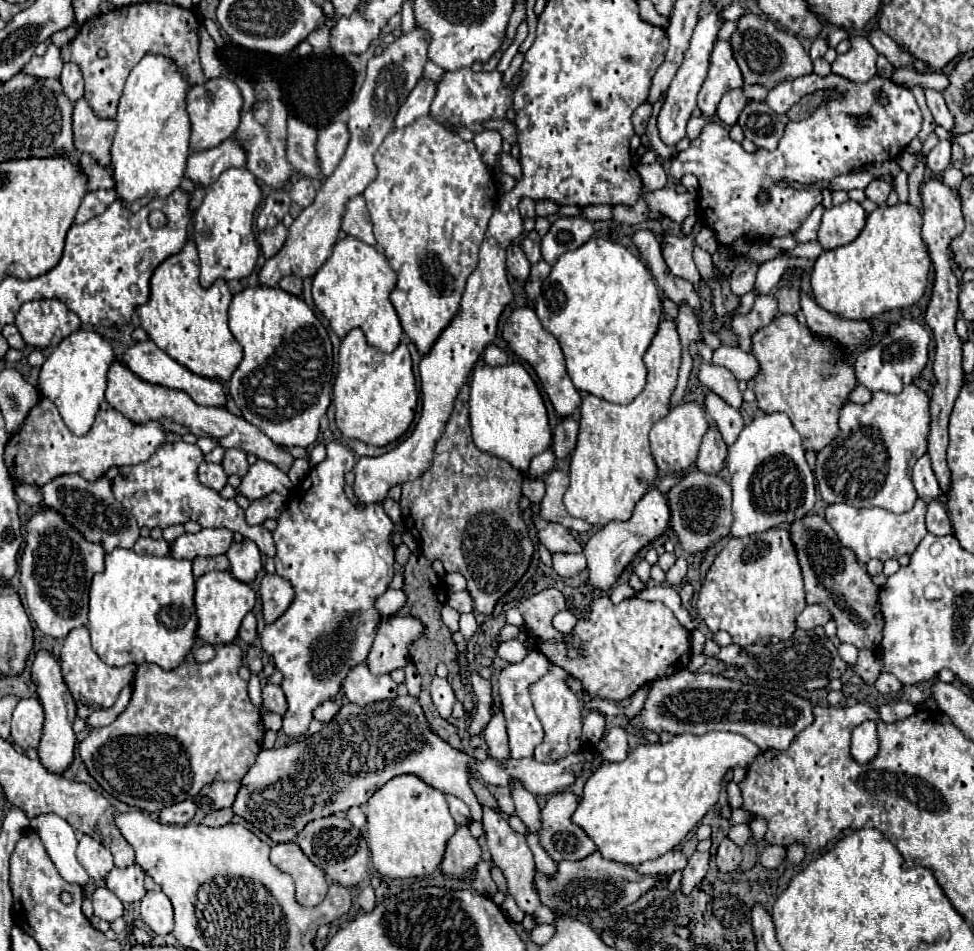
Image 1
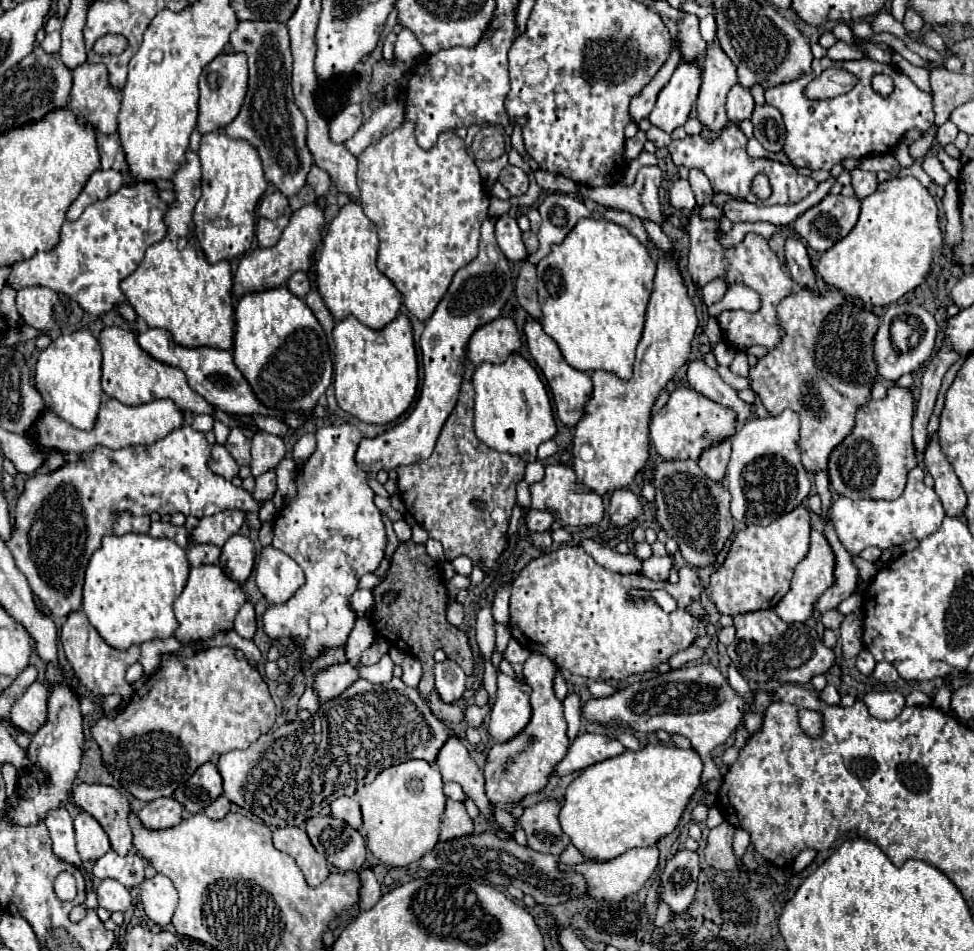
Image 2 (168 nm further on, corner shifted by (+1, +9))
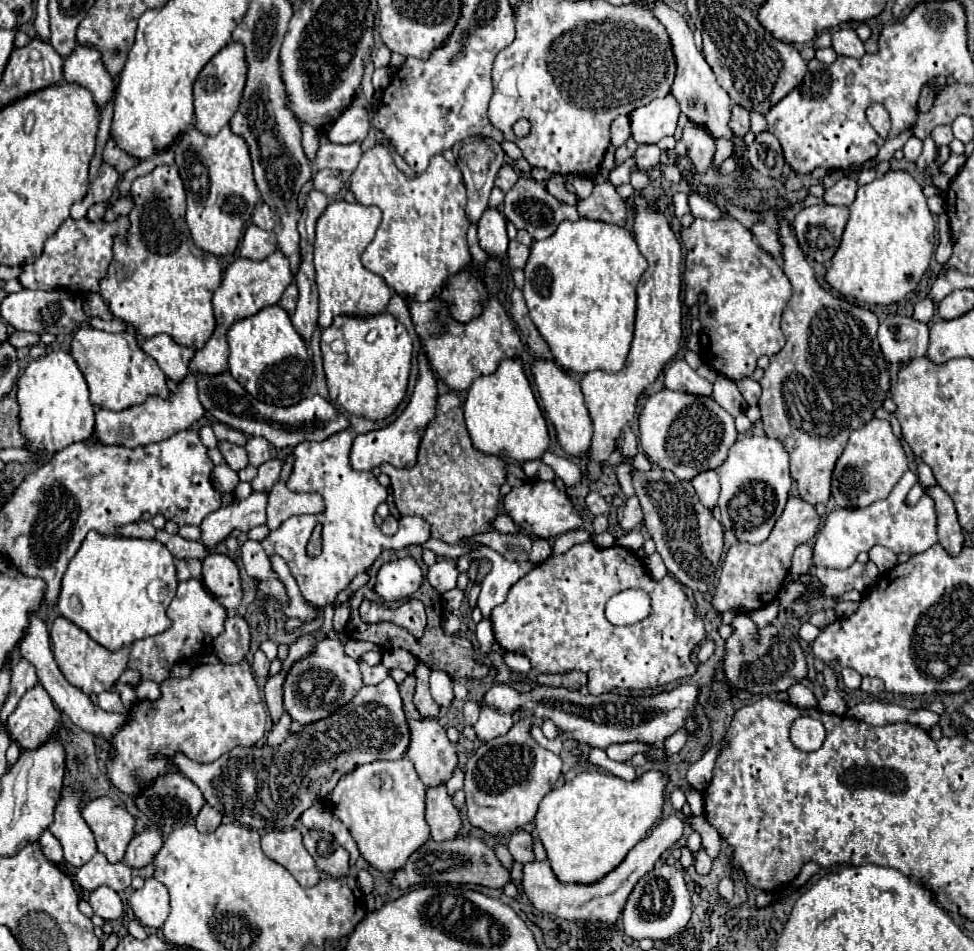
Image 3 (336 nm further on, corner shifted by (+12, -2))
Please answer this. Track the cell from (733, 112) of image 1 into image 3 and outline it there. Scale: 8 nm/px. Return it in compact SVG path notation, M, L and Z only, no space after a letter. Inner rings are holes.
M735 106L735 108L733 108L733 116L731 116L731 128L733 128L733 132L735 132L739 138L743 138L743 136L749 132L749 128L751 128L749 110L745 110L745 108L741 108L741 106Z

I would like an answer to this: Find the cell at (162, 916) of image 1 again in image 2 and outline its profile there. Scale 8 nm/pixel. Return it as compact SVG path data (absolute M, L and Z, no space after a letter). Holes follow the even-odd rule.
M164 875L144 879L140 885L140 901L148 919L160 927L166 927L178 905L178 893L172 881Z

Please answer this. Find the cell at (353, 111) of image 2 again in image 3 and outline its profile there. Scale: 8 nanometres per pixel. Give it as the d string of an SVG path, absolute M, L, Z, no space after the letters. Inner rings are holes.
M351 104L329 128L327 138L335 144L351 144L351 142L363 142L369 134L371 120L365 106Z

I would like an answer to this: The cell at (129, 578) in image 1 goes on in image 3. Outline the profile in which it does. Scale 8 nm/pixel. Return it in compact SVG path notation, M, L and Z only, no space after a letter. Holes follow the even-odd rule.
M91 530L63 574L57 608L61 616L85 630L109 650L157 636L171 624L165 610L177 592L175 560L157 540L107 536Z

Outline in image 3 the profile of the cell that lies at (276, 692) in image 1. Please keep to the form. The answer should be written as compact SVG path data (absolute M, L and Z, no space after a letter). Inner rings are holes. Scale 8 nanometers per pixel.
M261 650L255 652L255 658L253 658L251 668L253 668L255 676L259 676L259 678L267 678L267 674L269 674L269 660L265 658L265 654L263 654Z

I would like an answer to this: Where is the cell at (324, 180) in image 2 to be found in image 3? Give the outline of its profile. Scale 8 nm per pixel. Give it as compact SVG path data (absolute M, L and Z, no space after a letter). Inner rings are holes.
M321 170L313 176L313 186L321 188L321 192L325 192L329 198L335 198L341 192L343 182L343 172L339 170Z

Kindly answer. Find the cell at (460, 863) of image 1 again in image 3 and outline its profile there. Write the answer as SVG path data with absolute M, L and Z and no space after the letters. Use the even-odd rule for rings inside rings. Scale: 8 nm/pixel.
M445 784L427 788L425 804L427 804L425 818L427 818L427 824L431 826L431 838L433 840L455 838L461 826L461 818L459 818L459 810L455 808L451 796L447 794Z

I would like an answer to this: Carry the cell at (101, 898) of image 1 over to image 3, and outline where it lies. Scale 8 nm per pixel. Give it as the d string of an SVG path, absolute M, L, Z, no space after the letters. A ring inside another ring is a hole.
M101 886L97 890L91 892L89 904L93 908L93 912L101 918L105 918L107 922L117 920L123 914L123 902L119 898L119 894L107 886Z

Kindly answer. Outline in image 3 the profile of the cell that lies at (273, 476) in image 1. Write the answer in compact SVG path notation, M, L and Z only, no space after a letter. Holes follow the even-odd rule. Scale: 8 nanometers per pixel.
M251 436L249 440L247 440L247 444L245 444L245 450L247 450L247 454L249 454L249 464L251 466L261 466L263 462L267 462L267 460L273 460L273 458L277 458L277 448L273 446L273 444L269 444L265 438L255 438L255 436Z

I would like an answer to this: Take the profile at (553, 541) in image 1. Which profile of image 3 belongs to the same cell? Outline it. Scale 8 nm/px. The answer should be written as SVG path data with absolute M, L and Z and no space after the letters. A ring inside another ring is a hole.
M497 514L497 518L491 522L491 526L493 526L493 530L497 530L501 534L515 534L515 532L519 532L517 524L513 524L513 520L509 520L509 516L505 516L505 514Z

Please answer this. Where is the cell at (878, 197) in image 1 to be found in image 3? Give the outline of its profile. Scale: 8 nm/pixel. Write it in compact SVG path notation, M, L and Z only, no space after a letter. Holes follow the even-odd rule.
M843 176L835 186L825 190L823 200L827 204L835 204L835 206L851 206L855 200L855 192L857 192L857 178Z

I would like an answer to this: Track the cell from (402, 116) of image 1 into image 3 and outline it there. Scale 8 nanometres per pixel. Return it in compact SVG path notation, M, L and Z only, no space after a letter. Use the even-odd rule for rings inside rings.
M329 140L321 142L315 158L313 168L325 170L325 168L341 168L343 172L353 172L361 158L361 146L359 144L333 144Z

